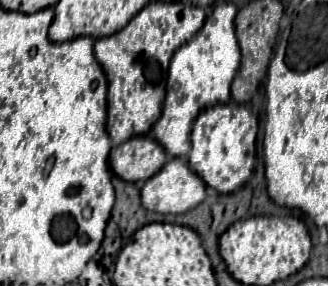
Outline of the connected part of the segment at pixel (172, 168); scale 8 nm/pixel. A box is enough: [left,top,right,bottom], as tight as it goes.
[141,158,205,214]

